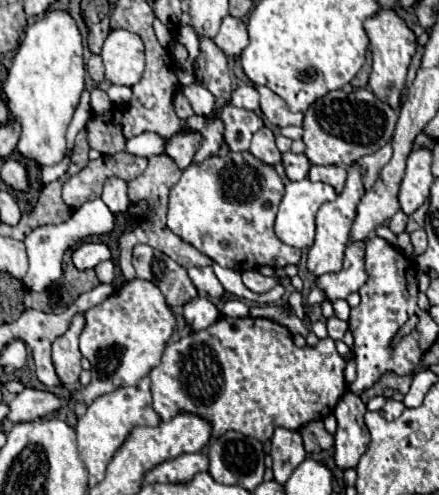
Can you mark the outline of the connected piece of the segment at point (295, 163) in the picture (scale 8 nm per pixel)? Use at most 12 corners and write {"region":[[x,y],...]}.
{"region":[[285,152],[281,162],[289,180],[307,178],[305,154]]}

